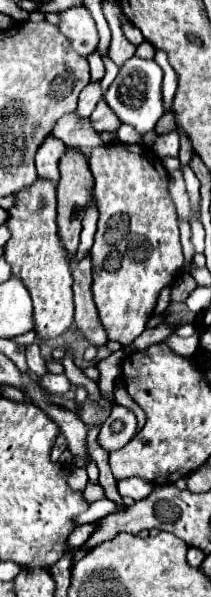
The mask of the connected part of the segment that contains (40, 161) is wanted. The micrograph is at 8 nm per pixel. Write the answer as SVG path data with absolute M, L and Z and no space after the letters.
M48 136L42 142L42 146L36 154L36 170L38 170L40 178L48 178L52 182L58 182L58 178L60 178L58 164L60 164L64 150L66 150L64 142L60 142L60 138L56 138L56 136Z

